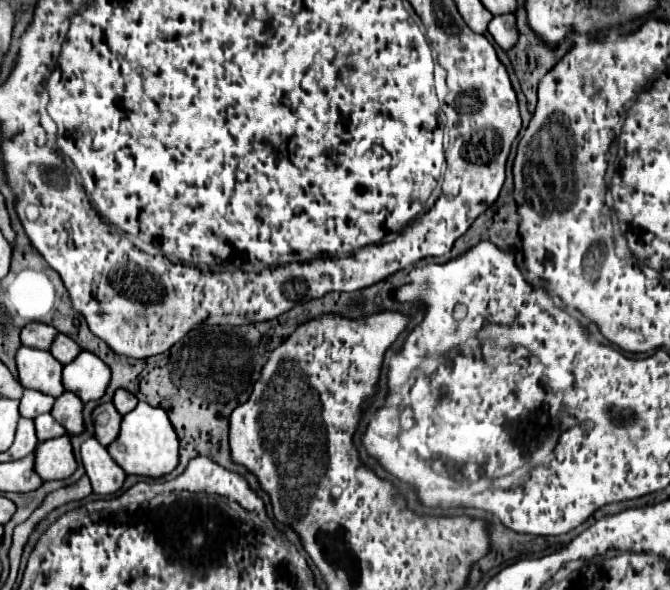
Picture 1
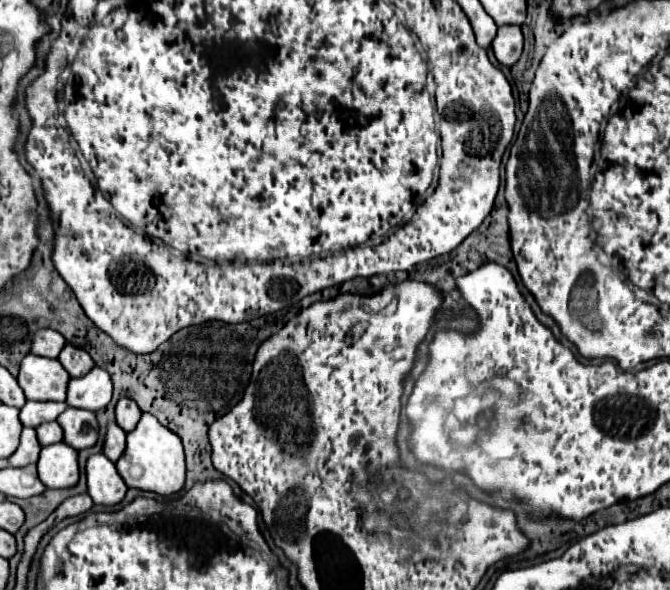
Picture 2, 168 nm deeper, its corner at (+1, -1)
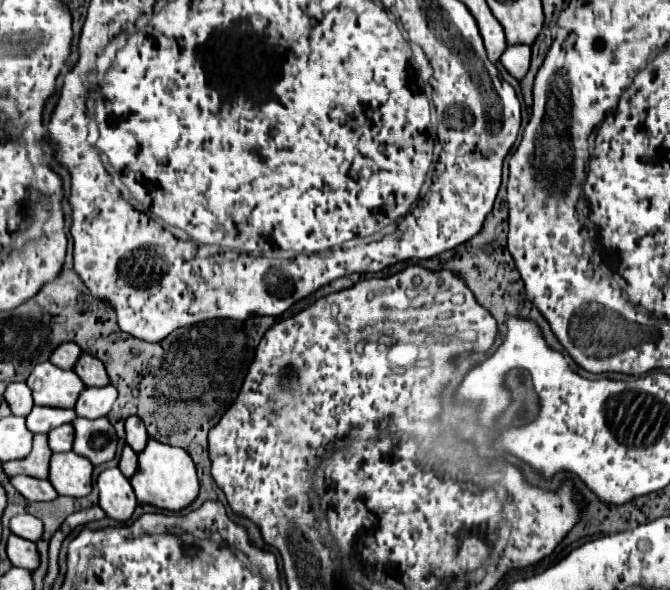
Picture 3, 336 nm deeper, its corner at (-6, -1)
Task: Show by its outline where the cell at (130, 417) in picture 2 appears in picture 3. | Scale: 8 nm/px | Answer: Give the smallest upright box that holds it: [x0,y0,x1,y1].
[126,415,148,451]

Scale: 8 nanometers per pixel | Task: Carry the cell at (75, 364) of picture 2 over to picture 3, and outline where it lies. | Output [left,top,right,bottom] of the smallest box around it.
[74,353,110,387]

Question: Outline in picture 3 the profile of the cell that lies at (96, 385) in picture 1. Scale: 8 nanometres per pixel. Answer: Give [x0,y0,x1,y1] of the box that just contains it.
[76,385,118,417]

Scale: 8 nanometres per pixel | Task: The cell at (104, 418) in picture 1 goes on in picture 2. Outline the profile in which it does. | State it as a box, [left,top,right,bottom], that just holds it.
[103,423,125,463]

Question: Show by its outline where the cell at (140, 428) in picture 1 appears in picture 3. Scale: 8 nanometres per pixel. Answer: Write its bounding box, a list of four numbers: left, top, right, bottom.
[130,437,198,511]

